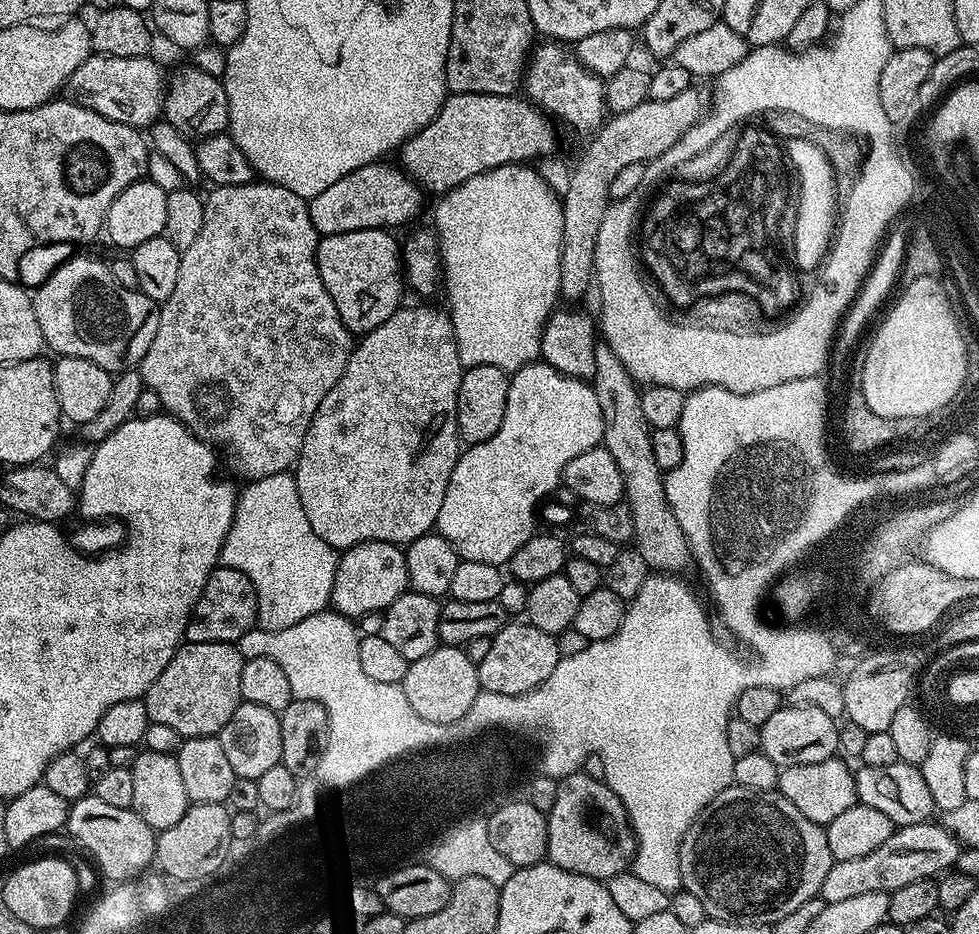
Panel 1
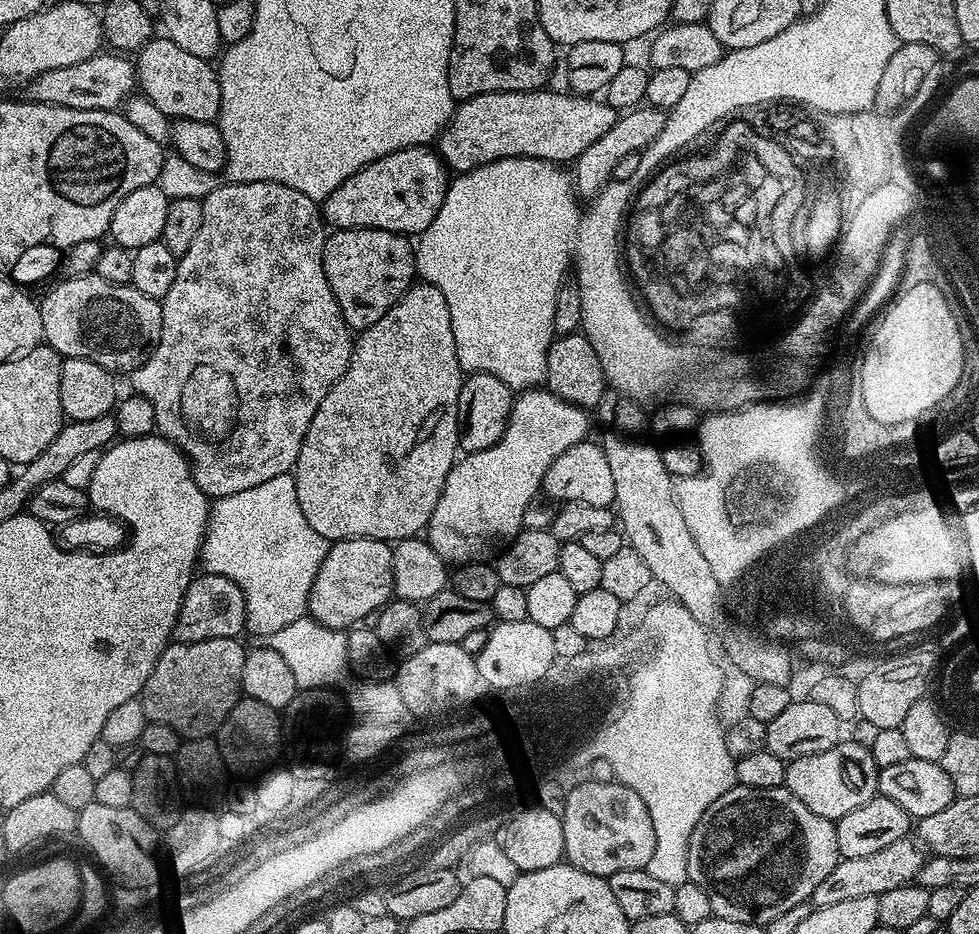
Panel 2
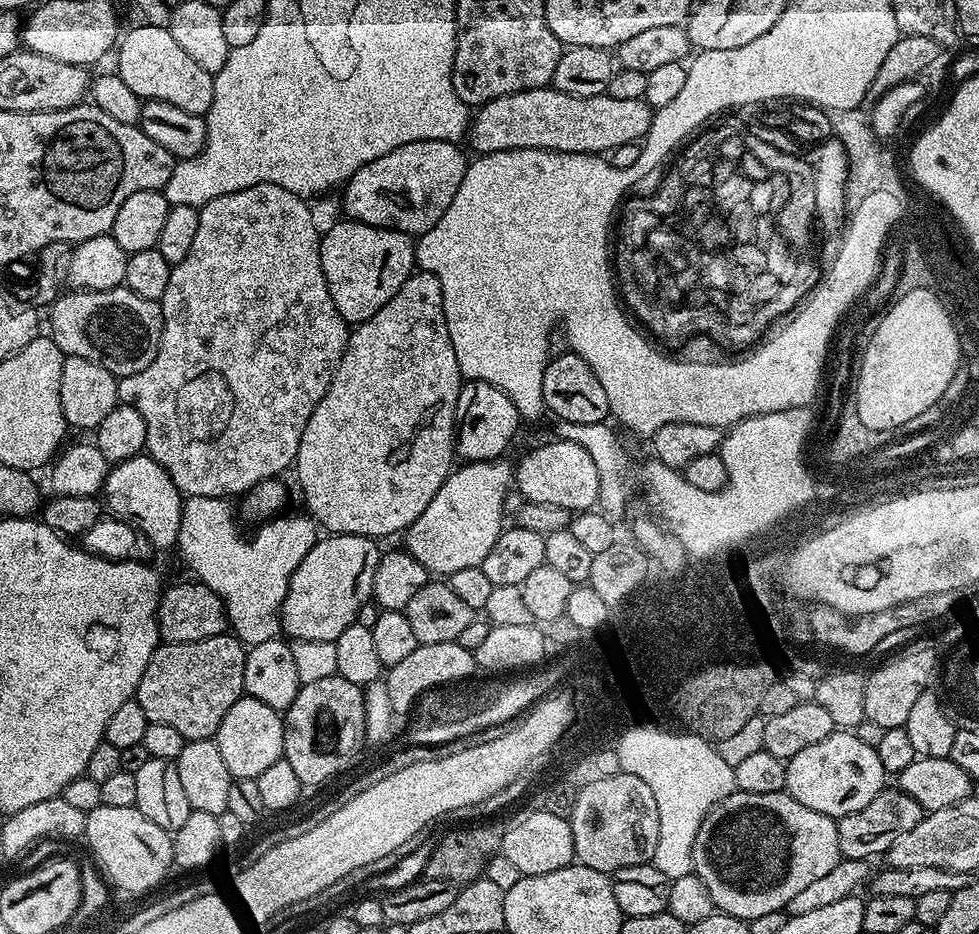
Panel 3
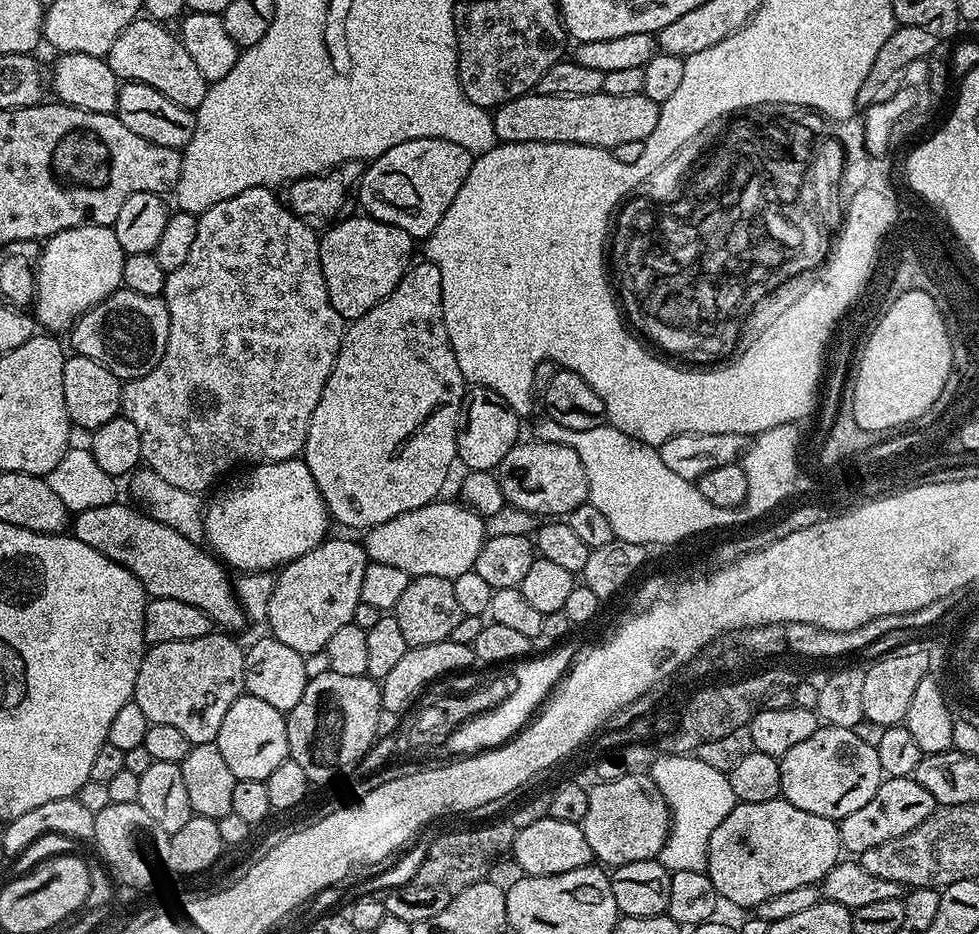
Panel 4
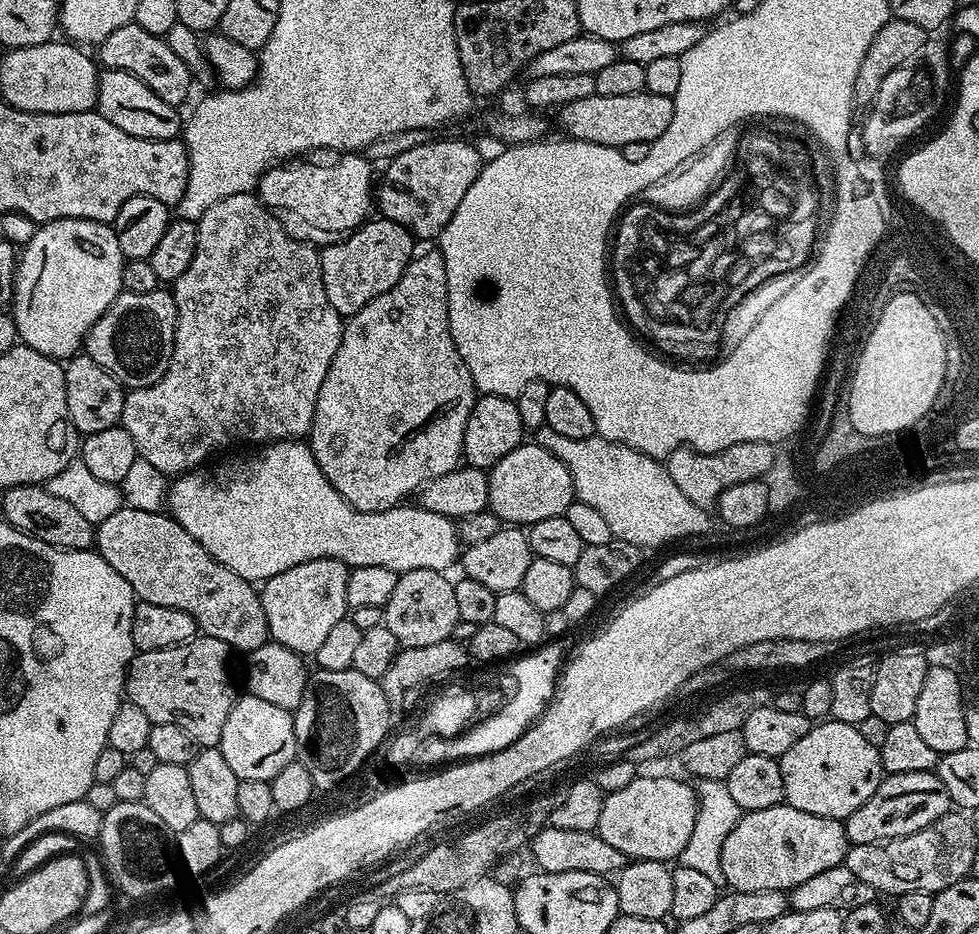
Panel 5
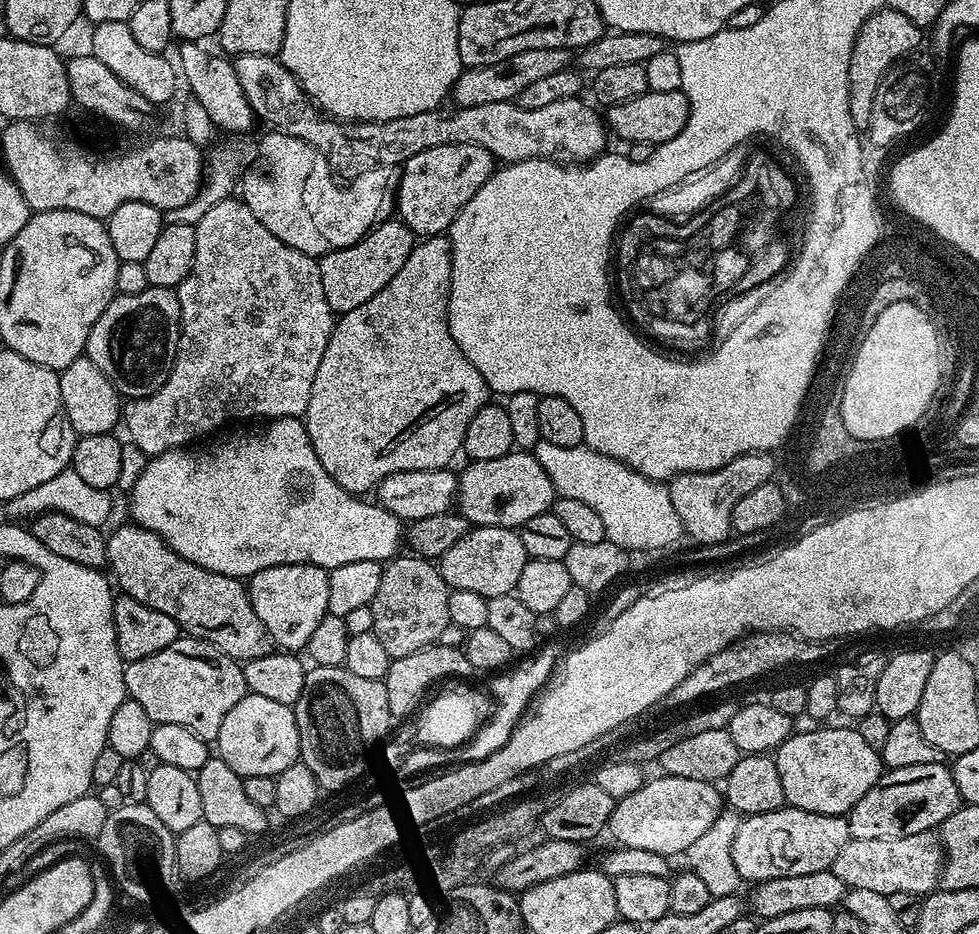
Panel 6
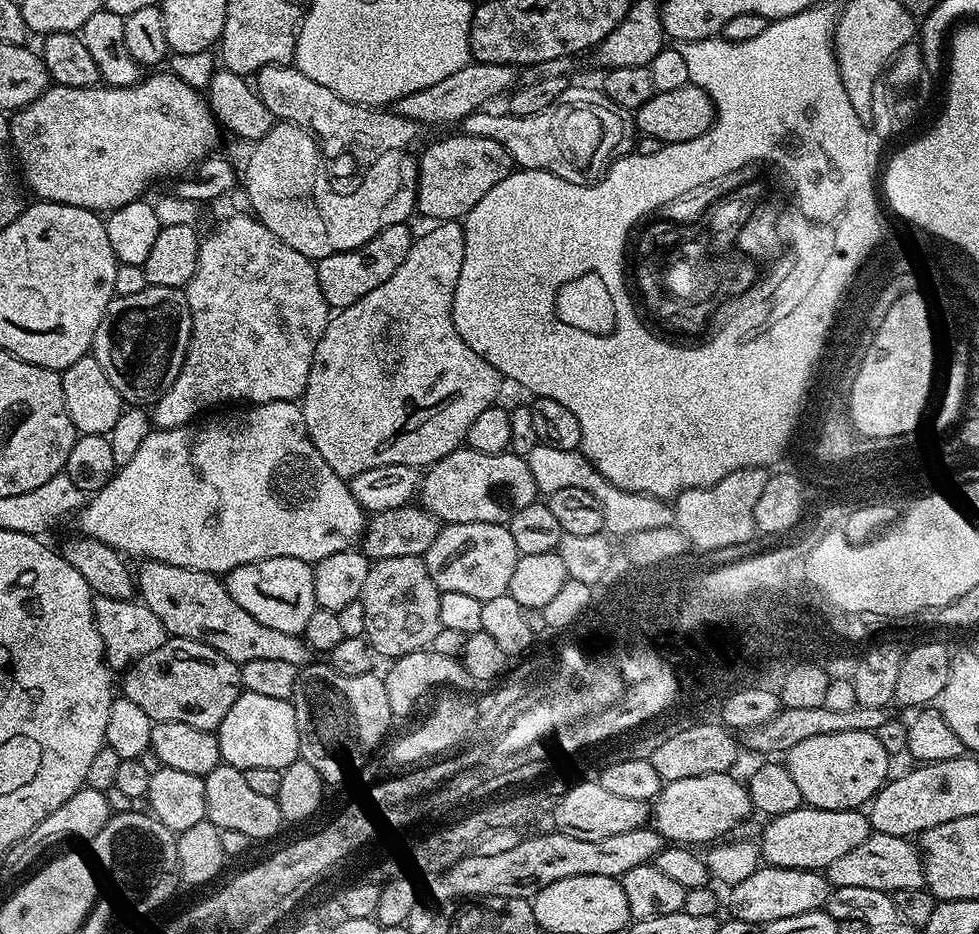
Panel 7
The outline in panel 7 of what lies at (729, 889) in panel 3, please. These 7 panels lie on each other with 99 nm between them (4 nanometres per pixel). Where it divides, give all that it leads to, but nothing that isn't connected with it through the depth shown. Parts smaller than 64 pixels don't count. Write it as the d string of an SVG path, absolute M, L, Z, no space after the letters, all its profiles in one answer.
M801 806L790 814L771 817L760 836L760 852L763 863L774 868L811 868L827 870L830 862L842 858L842 854L862 846L870 834L868 818L863 811L822 810Z

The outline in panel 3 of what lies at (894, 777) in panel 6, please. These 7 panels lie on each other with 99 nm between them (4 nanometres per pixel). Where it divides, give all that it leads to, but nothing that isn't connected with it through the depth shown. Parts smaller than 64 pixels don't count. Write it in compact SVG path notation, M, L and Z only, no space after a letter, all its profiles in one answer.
M885 786L879 794L870 798L870 802L866 802L866 806L862 806L862 810L854 810L836 820L841 857L845 860L868 860L879 852L880 855L887 853L888 847L901 834L906 834L906 830L914 830L925 815L924 808L899 786Z

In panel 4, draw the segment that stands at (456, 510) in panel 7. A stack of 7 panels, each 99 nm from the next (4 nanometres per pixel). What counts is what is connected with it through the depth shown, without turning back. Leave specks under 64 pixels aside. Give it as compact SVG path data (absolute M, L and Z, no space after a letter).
M517 442L510 450L510 454L506 454L506 458L502 458L498 469L504 499L511 507L530 510L530 514L534 514L538 518L564 518L578 506L589 503L586 470L582 468L582 458L578 458L578 454L574 454L574 450L570 450L570 446L539 442L524 443Z

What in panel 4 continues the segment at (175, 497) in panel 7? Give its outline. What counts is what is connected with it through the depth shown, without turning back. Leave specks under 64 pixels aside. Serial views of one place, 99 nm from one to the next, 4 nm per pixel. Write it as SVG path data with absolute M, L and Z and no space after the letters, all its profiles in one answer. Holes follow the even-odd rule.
M293 458L273 464L258 464L241 471L240 474L237 480L229 479L228 488L222 489L212 501L207 501L204 510L204 540L207 547L229 569L237 568L235 571L240 574L271 573L302 554L314 550L324 541L327 533L324 531L327 530L328 524L330 525L328 507L318 490L318 482L314 482L314 474L310 474L303 459ZM443 500L427 504L418 510L410 510L406 514L398 514L398 518L390 518L390 522L382 522L382 526L367 529L365 536L368 537L363 537L362 543L369 561L374 564L398 566L398 570L406 570L410 578L433 576L453 581L458 578L458 574L473 571L486 539L485 517L463 503L451 504L450 501Z

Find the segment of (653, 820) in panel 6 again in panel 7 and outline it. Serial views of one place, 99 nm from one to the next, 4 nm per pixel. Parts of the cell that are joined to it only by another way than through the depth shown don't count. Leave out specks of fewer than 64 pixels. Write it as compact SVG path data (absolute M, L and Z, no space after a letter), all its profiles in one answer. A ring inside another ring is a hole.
M722 772L702 774L698 777L680 777L677 780L669 779L661 787L660 795L654 801L655 827L663 830L668 836L672 835L676 839L673 841L687 842L689 845L700 844L703 840L716 842L727 837L724 835L739 820L746 819L748 812L753 811L747 787L741 781L739 784L733 776ZM684 840L689 840L689 842Z

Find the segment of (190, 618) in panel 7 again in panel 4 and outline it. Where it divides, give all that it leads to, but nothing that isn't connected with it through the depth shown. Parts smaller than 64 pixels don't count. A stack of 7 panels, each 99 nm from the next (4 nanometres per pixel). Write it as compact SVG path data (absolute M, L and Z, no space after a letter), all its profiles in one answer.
M120 503L75 513L70 524L71 535L132 571L149 597L178 598L178 602L198 606L217 629L236 634L246 624L246 617L229 569L197 541L178 534L178 530L170 530L170 526L137 510L131 503Z

